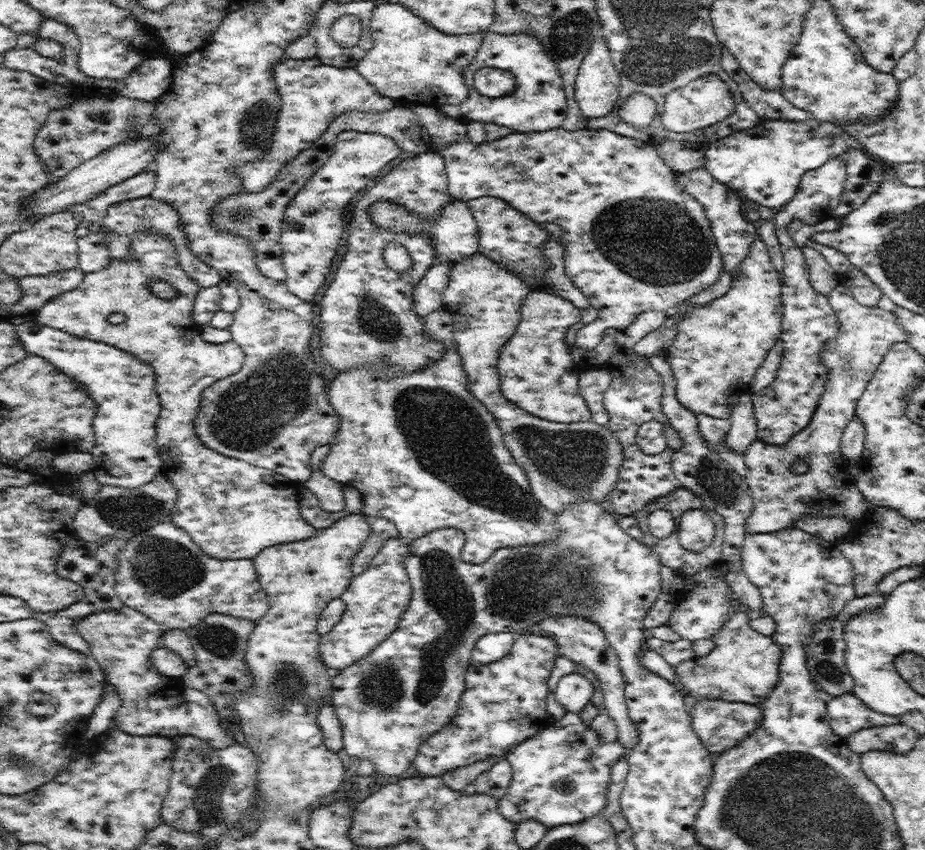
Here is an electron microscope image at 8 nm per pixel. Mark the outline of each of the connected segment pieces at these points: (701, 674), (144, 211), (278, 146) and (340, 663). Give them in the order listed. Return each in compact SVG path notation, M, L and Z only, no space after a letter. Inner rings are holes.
M733 612L717 634L709 638L715 646L707 656L691 658L681 662L675 670L681 686L693 700L727 700L733 704L755 704L759 706L779 682L779 660L781 650L771 638L755 632L749 626L749 614Z
M145 196L145 198L117 202L115 206L111 206L109 216L105 218L105 228L109 232L113 232L115 236L131 236L133 238L135 234L161 234L165 238L171 238L171 242L175 242L179 266L183 268L183 272L187 272L187 276L191 280L195 280L201 286L201 290L217 286L221 282L221 276L217 274L217 270L213 270L209 264L205 264L203 260L199 260L199 256L195 256L191 252L191 248L189 248L191 242L187 242L187 232L185 232L185 226L181 224L179 212L175 212L175 208L171 208L171 204L167 204L163 200L155 202L153 198Z
M283 58L273 68L273 82L275 90L281 98L281 108L277 112L277 124L273 130L273 140L269 144L269 150L261 160L237 164L235 174L241 180L243 194L255 194L265 192L267 186L277 178L277 172L285 168L287 162L295 160L299 152L305 152L335 120L337 116L345 116L347 112L387 112L395 108L393 100L379 96L377 90L355 70L355 68L333 68L327 64L321 64L321 60L309 58L309 60L291 60Z
M397 536L385 540L383 548L375 554L369 566L359 576L353 576L347 590L341 594L341 602L345 606L341 620L331 632L321 636L321 642L317 646L317 652L327 668L343 670L349 664L365 658L369 652L373 652L373 648L383 644L383 640L387 640L391 632L395 632L395 626L403 618L403 612L407 610L411 600L411 586L405 570L409 548L399 540L401 538Z

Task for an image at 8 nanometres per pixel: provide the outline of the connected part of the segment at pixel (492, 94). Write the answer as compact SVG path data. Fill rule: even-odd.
M479 68L473 74L473 86L477 94L497 100L515 92L515 76L501 68Z

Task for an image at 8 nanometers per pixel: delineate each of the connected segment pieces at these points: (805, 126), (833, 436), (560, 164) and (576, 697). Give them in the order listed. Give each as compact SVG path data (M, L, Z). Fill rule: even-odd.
M813 118L805 122L763 120L749 130L731 132L729 136L705 146L705 170L719 184L745 194L751 204L779 210L791 200L795 186L801 182L805 172L827 164L827 160L843 158L847 150L863 150L865 156L871 158L853 136L843 132L841 126L817 122Z
M837 284L827 298L841 326L839 334L835 334L821 352L821 362L827 368L827 382L811 422L783 446L755 440L743 454L749 470L745 482L749 484L749 494L753 498L753 512L745 520L747 536L793 528L795 522L805 516L841 516L853 522L865 518L871 510L869 502L857 490L855 480L849 474L849 466L843 462L841 436L853 420L859 396L867 388L883 356L895 342L905 342L907 332L899 326L893 312L859 304L845 284ZM795 460L807 460L809 470L805 474L791 472L791 464L795 464Z
M553 128L553 130L547 130L547 132L511 132L505 138L493 140L493 142L485 142L485 144L473 144L471 140L465 138L461 142L443 146L441 150L437 150L437 154L441 154L441 158L443 158L445 174L447 174L447 186L449 186L449 196L453 200L465 200L465 202L479 200L479 198L505 200L517 212L523 212L537 226L545 228L549 240L559 240L563 244L563 248L565 248L565 252L563 252L563 256L565 256L565 262L563 262L565 264L565 274L581 290L581 294L587 298L589 306L593 306L597 310L597 320L591 326L585 326L585 328L581 328L577 332L573 346L579 346L583 350L593 350L601 342L603 332L607 328L623 330L641 312L647 312L647 310L659 310L659 312L671 314L675 308L679 308L691 296L703 292L705 288L715 284L715 280L719 278L723 258L721 258L719 248L715 246L707 214L705 214L703 206L677 184L679 176L663 164L663 160L659 158L659 152L655 150L655 146L651 142L643 144L641 140L625 138L625 136L619 136L615 132L607 132L607 130L575 130L575 132L567 132L563 128Z
M563 676L555 688L555 700L563 706L565 716L503 756L511 764L509 790L497 802L499 814L505 820L515 822L517 826L525 820L537 820L551 830L561 824L579 824L587 818L601 816L601 810L607 804L611 766L627 752L619 742L603 742L595 730L581 722L579 714L591 696L593 684L585 676Z

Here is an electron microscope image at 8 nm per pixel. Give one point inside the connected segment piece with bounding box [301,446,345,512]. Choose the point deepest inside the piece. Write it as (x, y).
(329, 493)

